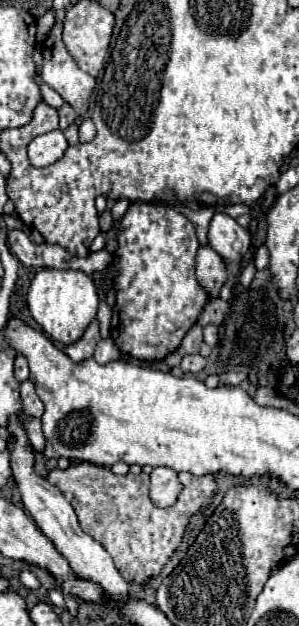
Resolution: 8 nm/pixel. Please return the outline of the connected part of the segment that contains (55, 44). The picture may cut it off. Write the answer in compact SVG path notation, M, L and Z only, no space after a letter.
M57 17L49 37L43 43L41 79L55 89L81 117L87 113L89 97L95 87L95 77L81 71L63 43L63 19Z

